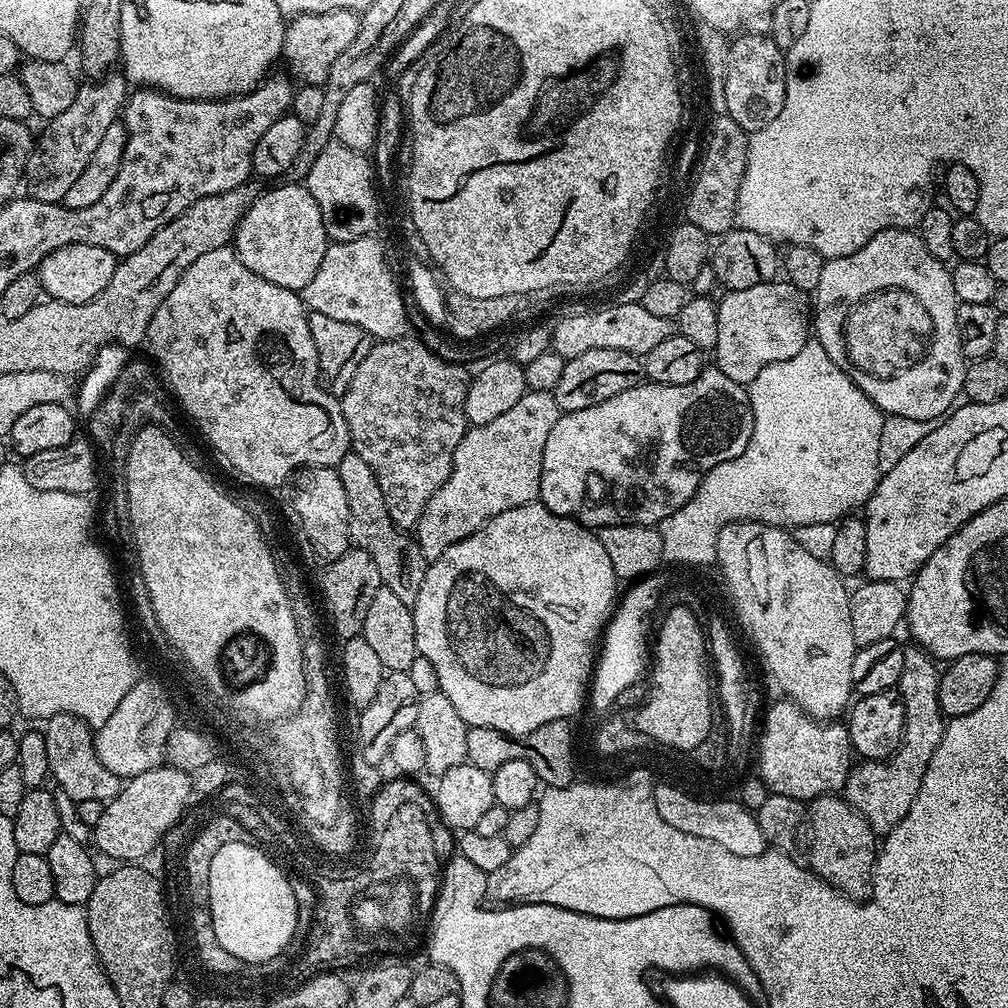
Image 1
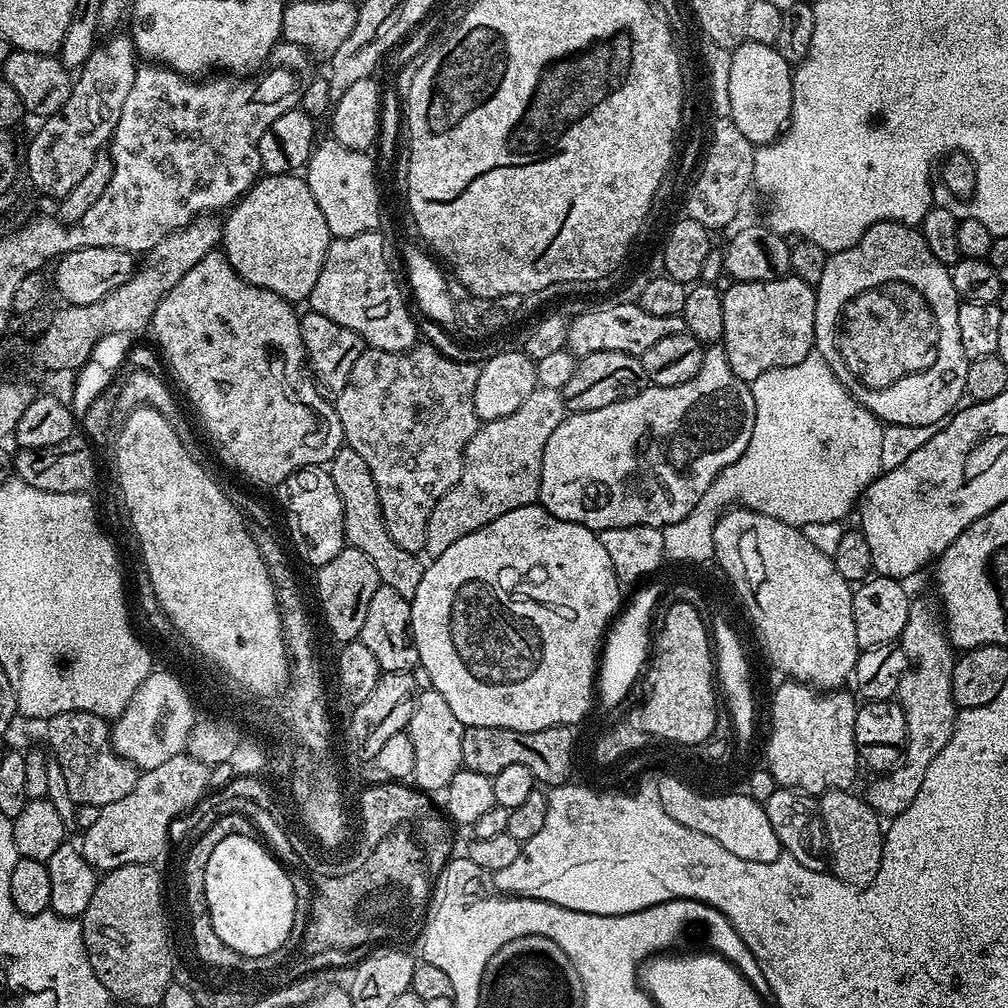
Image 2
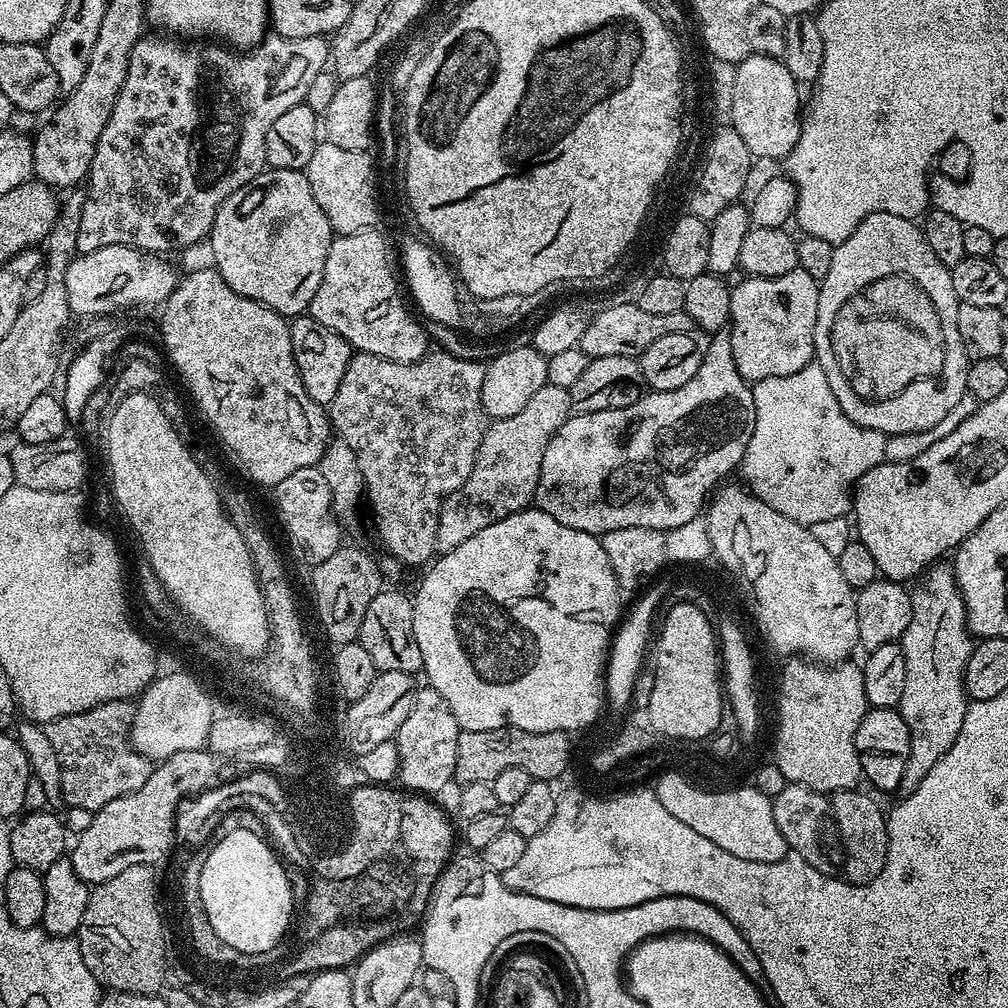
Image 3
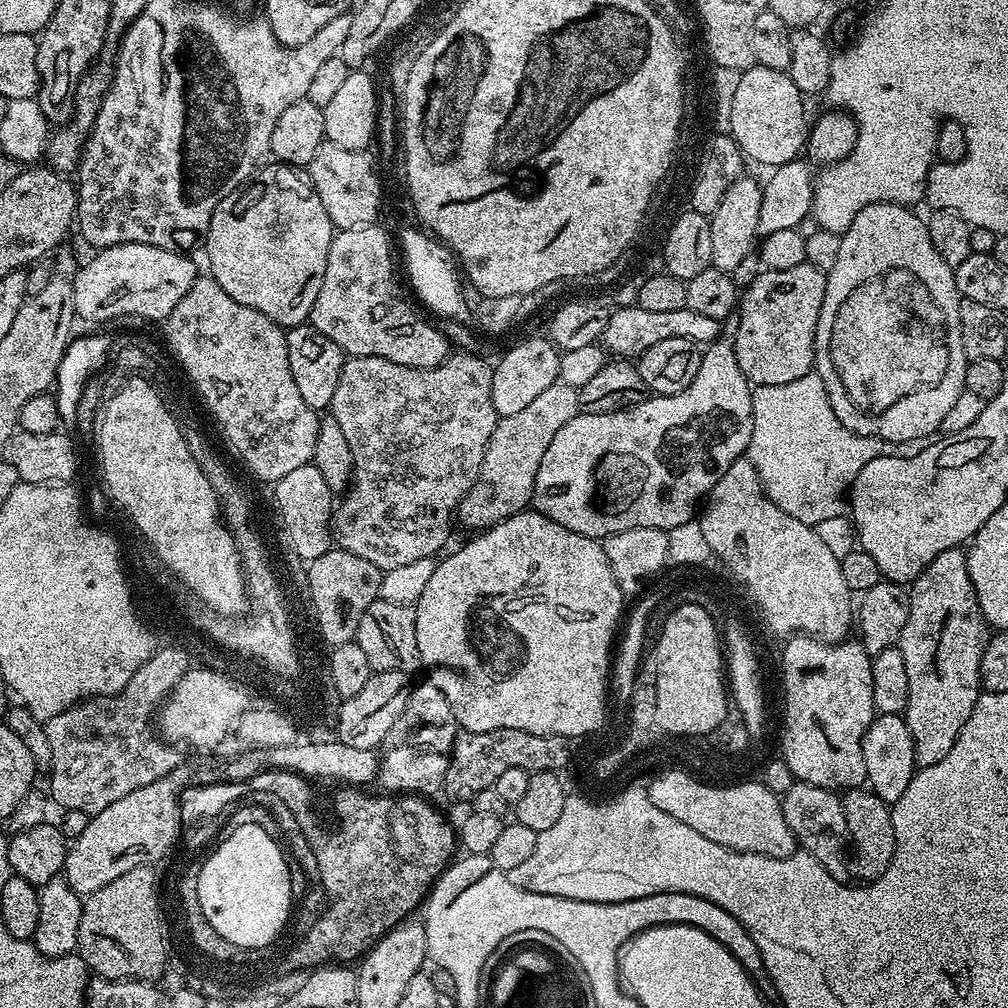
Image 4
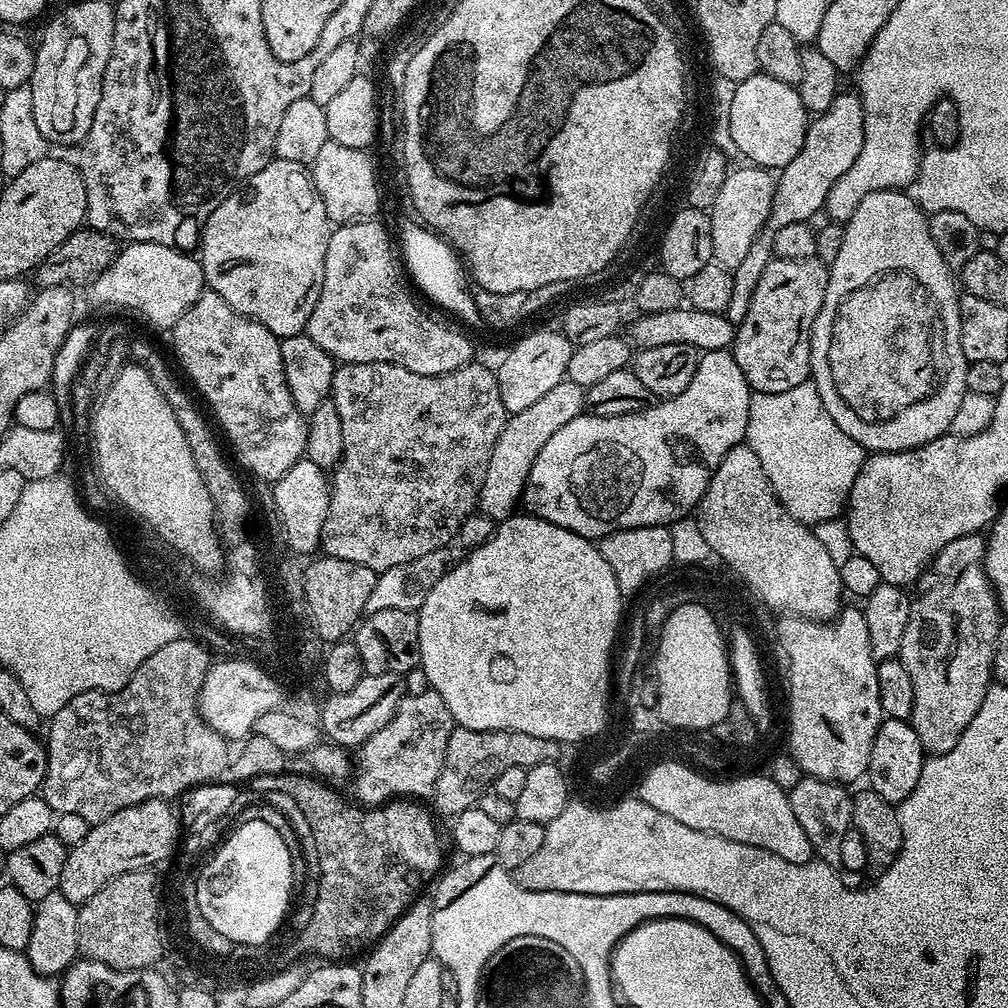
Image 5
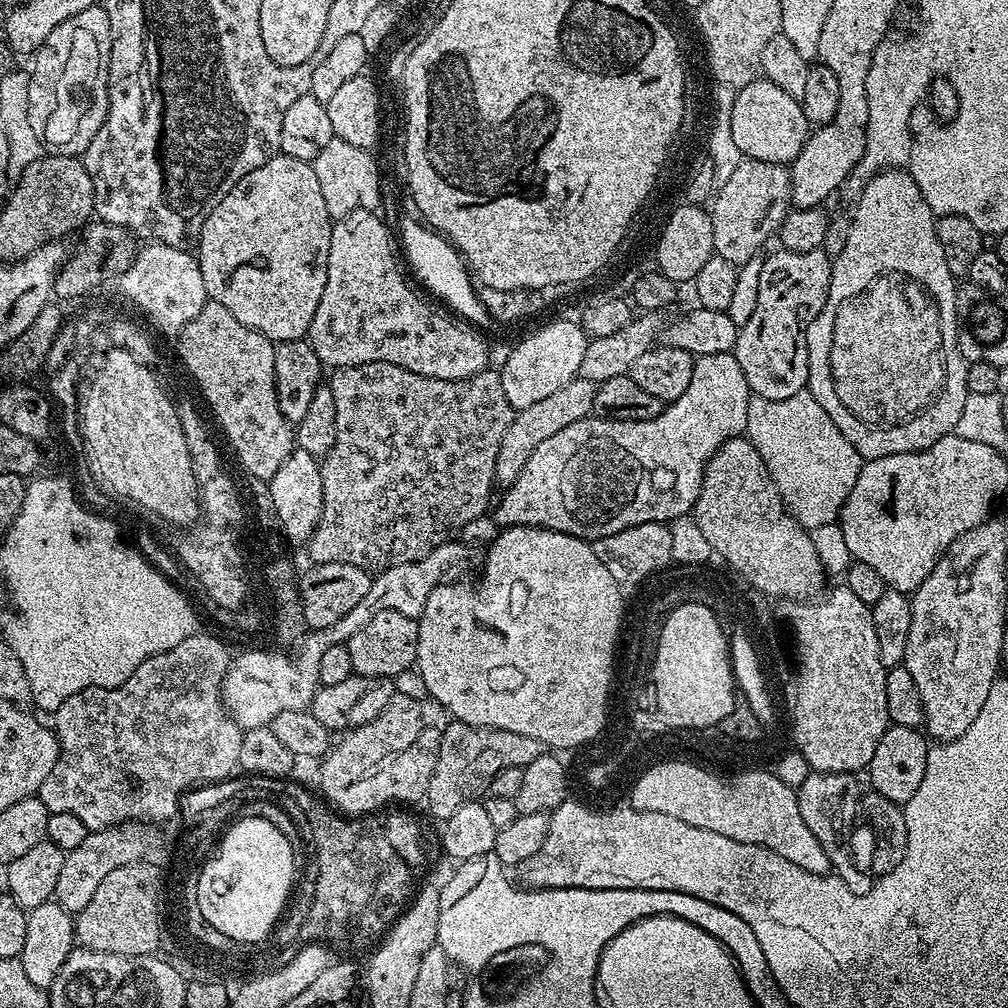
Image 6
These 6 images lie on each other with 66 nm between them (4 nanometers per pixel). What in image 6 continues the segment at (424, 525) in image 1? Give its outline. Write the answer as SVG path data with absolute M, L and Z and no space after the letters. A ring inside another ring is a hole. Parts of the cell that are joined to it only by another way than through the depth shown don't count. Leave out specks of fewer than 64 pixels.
M577 376L576 379L566 382L566 386L561 386L556 393L534 402L534 406L519 409L512 417L510 430L506 430L506 438L502 438L502 446L498 446L496 484L500 486L512 484L514 478L522 474L522 466L526 466L530 454L534 454L534 450L538 450L538 446L541 442L546 442L546 438L558 434L562 426L570 426L570 422L589 419L593 415L592 407L597 387L594 382Z

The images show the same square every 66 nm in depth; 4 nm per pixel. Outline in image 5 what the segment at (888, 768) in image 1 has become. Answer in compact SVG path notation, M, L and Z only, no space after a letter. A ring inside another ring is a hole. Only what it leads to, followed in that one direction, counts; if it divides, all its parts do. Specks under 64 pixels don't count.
M980 534L954 538L954 542L942 546L931 566L914 585L916 596L914 592L911 597L910 622L906 622L906 634L902 634L898 659L902 666L906 666L910 683L914 686L914 710L910 723L928 756L941 756L958 746L962 730L966 730L966 726L970 726L970 718L978 714L978 706L982 706L982 698L986 698L986 690L994 680L992 659L1000 636L1002 613L996 592L984 572L985 543L985 537Z

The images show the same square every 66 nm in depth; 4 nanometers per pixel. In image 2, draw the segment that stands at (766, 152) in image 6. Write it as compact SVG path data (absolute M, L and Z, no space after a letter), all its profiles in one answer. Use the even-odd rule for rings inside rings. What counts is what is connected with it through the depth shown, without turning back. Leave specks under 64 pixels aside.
M745 39L729 55L730 119L754 145L773 143L788 125L793 106L793 67L775 45Z

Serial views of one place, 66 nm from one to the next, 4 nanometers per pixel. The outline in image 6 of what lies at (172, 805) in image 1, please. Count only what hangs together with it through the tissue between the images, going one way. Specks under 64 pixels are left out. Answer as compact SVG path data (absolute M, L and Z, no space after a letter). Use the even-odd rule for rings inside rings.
M144 822L120 824L117 827L103 828L89 832L77 849L65 853L61 873L58 874L53 899L70 913L81 912L90 904L98 890L99 883L113 870L121 866L132 865L138 860L147 859L158 842L153 825Z

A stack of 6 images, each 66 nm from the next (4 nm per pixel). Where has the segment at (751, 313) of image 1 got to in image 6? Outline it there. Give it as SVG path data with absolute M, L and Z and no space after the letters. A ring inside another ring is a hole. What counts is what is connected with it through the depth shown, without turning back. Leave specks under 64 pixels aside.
M823 248L806 254L776 250L772 257L765 259L754 314L739 327L734 349L752 396L781 400L805 391L808 383L806 334L810 322L814 322L822 306L826 306L832 262L833 257Z

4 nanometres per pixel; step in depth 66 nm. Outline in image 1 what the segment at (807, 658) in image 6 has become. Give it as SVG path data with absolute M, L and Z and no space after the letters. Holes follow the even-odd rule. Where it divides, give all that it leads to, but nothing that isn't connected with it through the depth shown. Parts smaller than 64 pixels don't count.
M787 698L780 701L764 716L764 733L760 736L760 769L758 775L769 793L777 792L805 802L815 796L836 794L843 789L849 772L854 767L854 749L847 727L840 722L821 722L804 712Z

